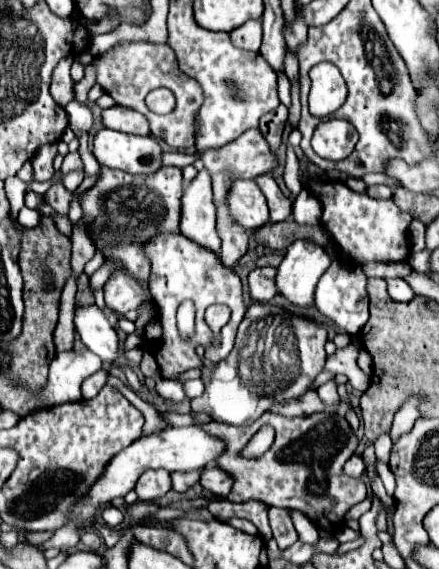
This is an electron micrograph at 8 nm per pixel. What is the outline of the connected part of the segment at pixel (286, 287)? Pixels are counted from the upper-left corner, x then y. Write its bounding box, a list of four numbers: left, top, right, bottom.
[277,240,333,308]

